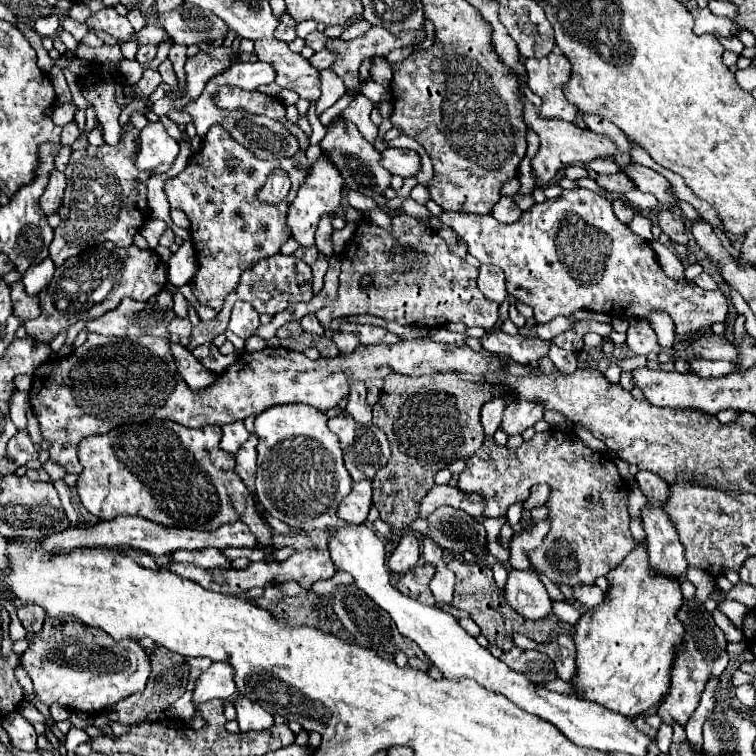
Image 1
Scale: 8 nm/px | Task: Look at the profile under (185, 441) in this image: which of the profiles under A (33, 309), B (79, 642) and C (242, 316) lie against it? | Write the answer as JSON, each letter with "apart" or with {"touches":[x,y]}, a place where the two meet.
{"A":"apart","B":"apart","C":"apart"}

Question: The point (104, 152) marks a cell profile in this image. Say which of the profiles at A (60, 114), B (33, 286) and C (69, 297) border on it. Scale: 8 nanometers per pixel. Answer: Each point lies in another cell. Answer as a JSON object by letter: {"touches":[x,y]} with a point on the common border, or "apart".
{"A":"apart","B":{"touches":[53,261]},"C":{"touches":[114,243]}}

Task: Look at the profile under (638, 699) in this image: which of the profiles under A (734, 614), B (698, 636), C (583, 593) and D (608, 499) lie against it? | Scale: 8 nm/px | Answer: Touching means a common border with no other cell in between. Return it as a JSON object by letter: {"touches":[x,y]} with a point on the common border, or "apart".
{"A":"apart","B":{"touches":[678,650]},"C":{"touches":[600,603]},"D":{"touches":[621,561]}}

